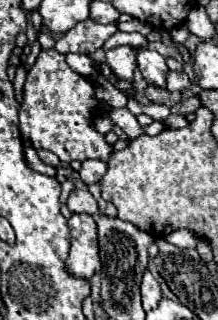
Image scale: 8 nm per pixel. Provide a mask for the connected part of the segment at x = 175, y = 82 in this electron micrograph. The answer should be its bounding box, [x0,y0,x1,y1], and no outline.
[166,71,192,91]

